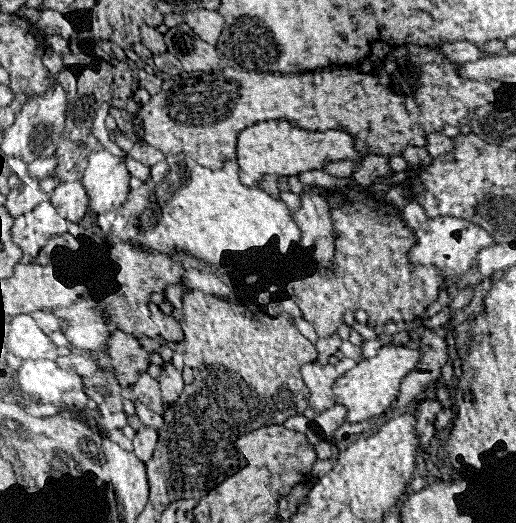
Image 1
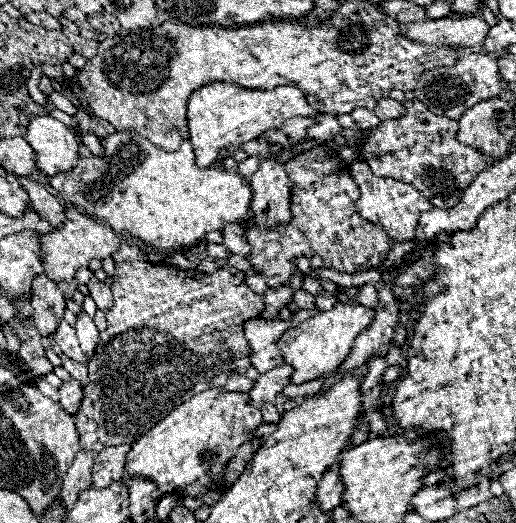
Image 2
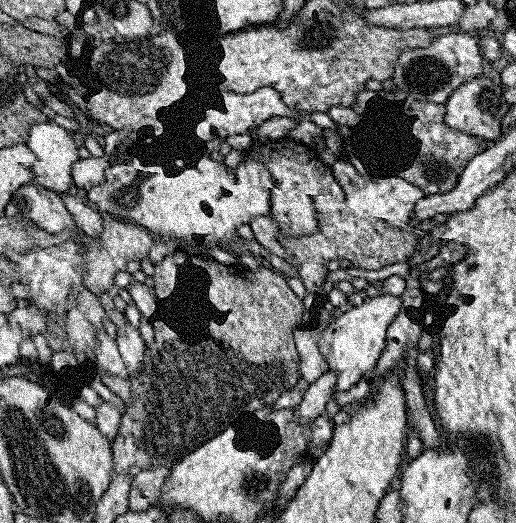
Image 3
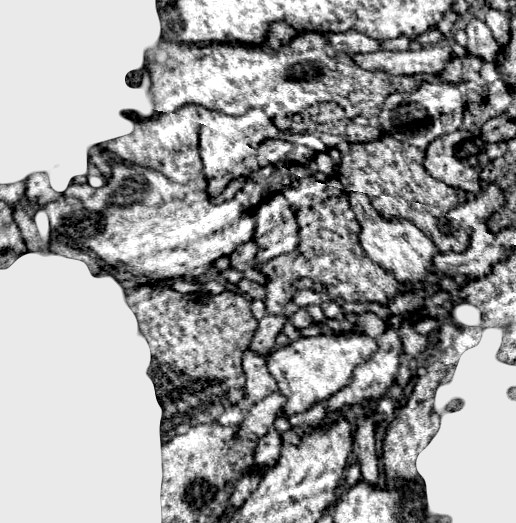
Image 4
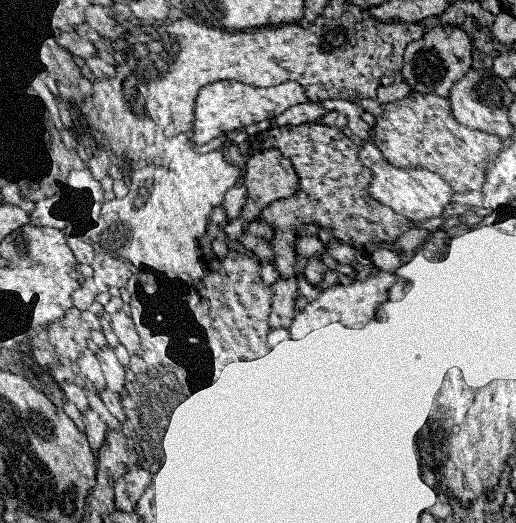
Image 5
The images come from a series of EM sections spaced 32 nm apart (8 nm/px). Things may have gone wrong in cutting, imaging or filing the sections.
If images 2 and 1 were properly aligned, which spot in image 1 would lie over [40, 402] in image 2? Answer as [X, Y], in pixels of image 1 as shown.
[115, 455]

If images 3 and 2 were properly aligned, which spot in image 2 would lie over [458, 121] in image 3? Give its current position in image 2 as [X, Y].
[468, 138]

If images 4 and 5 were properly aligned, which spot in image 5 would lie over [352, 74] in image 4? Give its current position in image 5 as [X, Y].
[375, 30]

